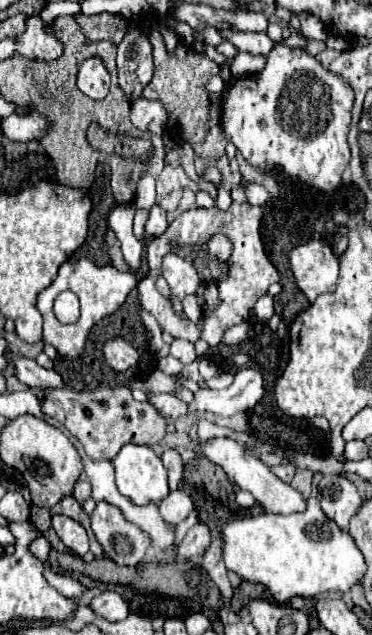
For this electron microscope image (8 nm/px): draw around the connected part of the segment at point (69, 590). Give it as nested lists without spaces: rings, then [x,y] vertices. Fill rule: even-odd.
[[[46,570],[44,576],[46,576],[48,584],[54,586],[62,596],[74,598],[74,596],[80,596],[80,594],[84,592],[84,586],[82,586],[78,580],[70,578],[70,576],[60,576],[60,574],[54,574],[54,572],[50,572],[50,570]]]

